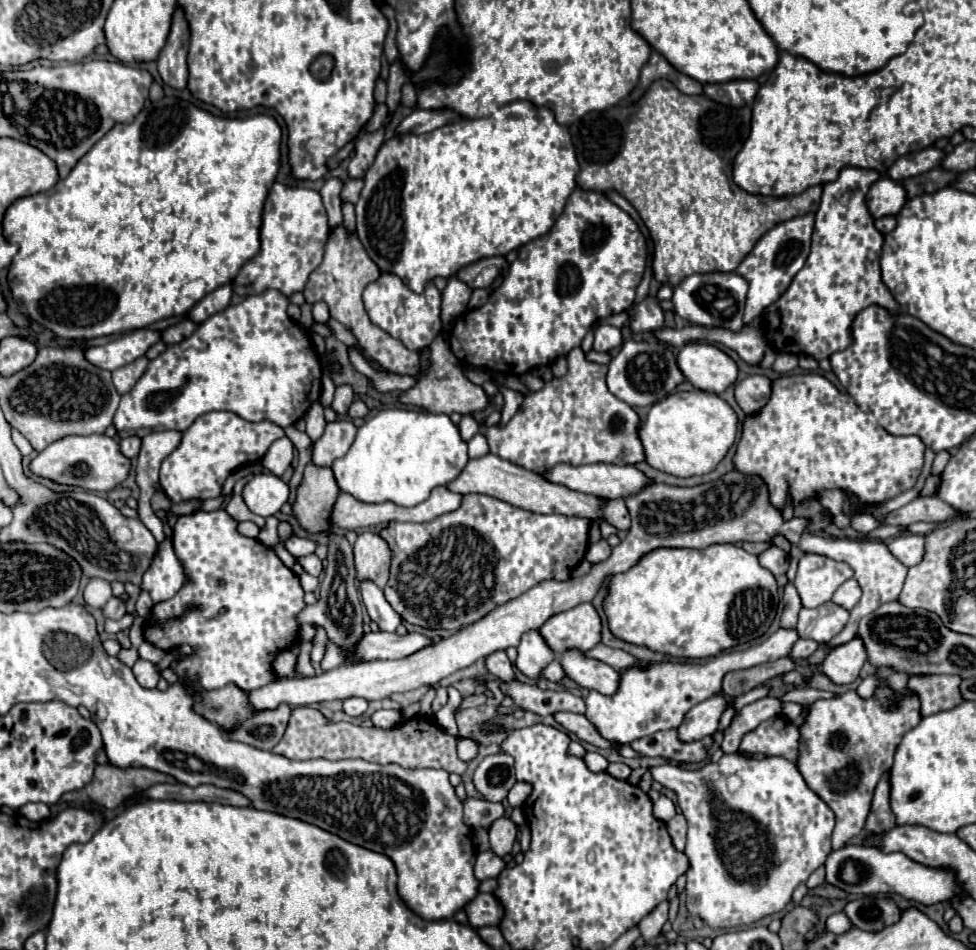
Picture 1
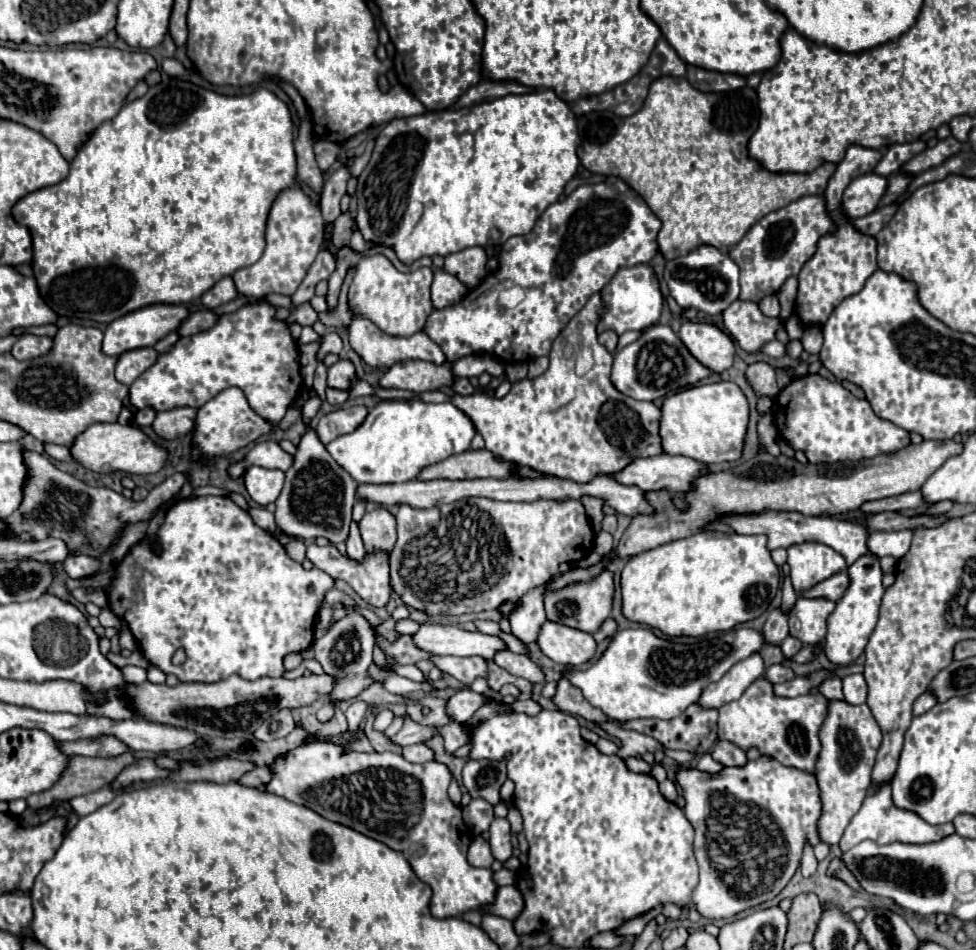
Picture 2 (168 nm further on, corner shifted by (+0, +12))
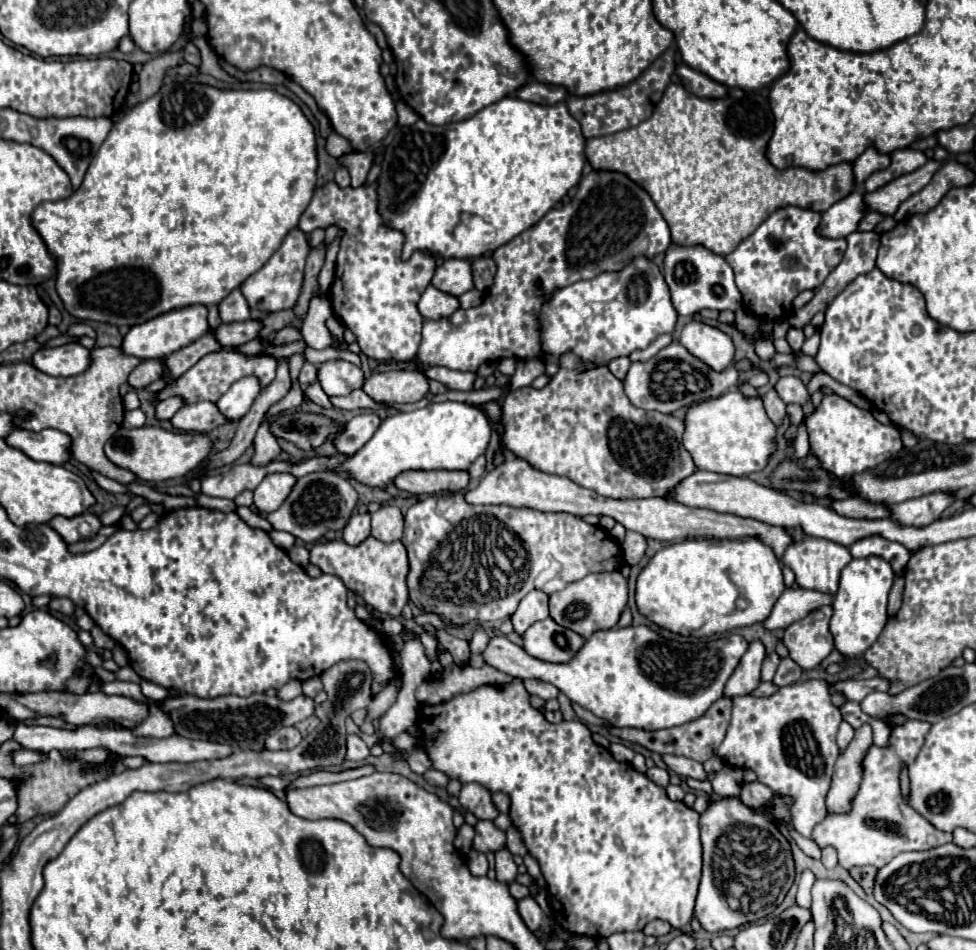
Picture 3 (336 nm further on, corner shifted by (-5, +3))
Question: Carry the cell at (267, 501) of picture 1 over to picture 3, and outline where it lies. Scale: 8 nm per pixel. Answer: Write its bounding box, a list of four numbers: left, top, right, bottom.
[254,473,296,513]

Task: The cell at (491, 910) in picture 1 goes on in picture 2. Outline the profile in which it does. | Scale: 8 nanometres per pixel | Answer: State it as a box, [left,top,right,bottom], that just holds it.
[483,886,523,920]

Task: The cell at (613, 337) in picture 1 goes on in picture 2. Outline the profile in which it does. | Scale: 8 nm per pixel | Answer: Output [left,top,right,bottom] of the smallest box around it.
[599,330,617,352]

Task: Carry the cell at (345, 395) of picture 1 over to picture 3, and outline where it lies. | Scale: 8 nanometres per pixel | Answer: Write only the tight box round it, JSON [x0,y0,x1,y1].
[316,359,364,395]

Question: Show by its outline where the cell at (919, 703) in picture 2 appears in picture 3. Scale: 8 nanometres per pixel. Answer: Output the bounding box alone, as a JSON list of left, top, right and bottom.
[812,721,952,869]

